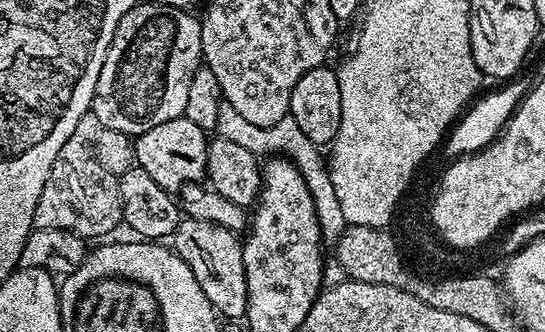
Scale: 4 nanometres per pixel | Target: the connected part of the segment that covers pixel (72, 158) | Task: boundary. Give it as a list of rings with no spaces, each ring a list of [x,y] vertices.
[[[88,110],[74,125],[74,133],[66,137],[66,145],[58,149],[58,157],[48,174],[48,181],[42,185],[38,205],[34,209],[32,225],[35,229],[62,229],[72,231],[85,241],[91,241],[95,235],[108,237],[116,226],[121,226],[122,197],[120,180],[98,161],[96,156],[96,138],[100,132],[98,117]]]

